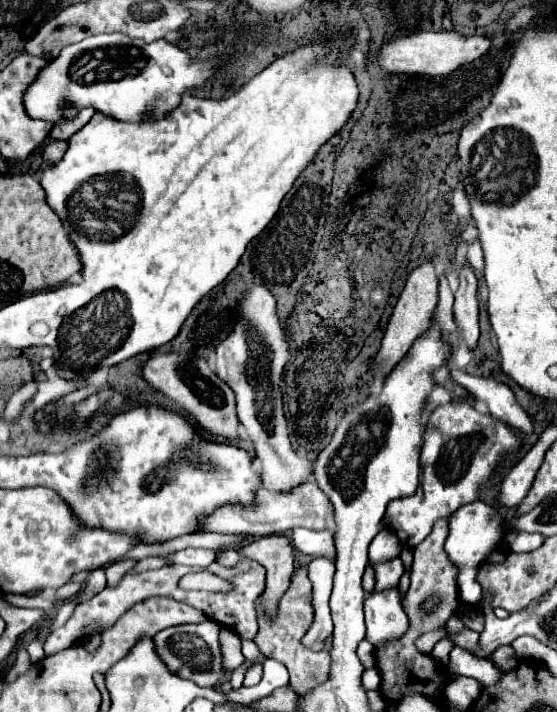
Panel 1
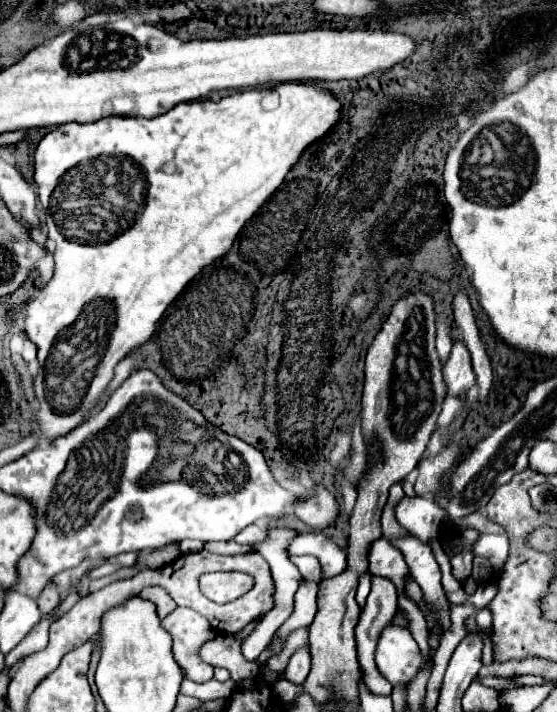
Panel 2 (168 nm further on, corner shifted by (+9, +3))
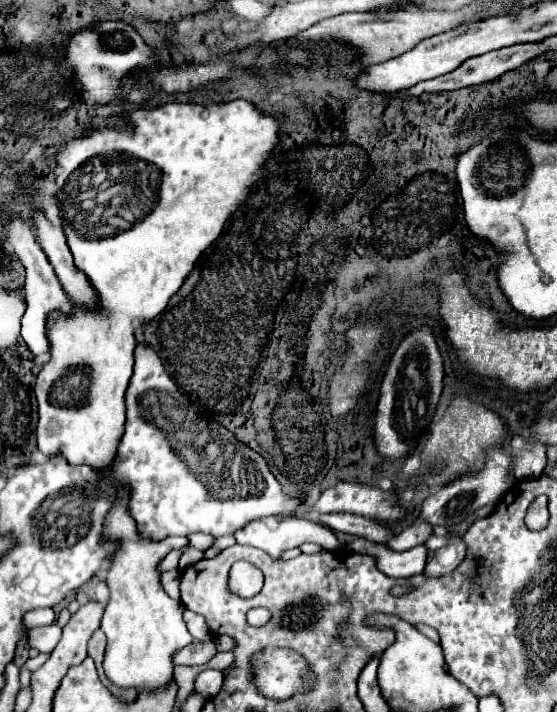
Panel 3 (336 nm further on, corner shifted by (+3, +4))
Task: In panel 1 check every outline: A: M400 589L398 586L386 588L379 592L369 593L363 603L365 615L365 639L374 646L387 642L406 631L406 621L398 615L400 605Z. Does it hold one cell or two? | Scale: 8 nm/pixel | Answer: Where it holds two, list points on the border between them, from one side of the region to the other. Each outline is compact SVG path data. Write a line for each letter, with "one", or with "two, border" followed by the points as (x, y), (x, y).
A: one

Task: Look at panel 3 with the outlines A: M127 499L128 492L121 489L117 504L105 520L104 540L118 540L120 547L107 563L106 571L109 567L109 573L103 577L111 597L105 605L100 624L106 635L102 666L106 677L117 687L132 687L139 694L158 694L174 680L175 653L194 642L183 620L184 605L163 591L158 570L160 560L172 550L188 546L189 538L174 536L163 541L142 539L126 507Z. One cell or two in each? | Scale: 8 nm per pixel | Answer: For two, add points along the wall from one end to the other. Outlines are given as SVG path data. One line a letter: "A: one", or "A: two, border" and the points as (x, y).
A: one

